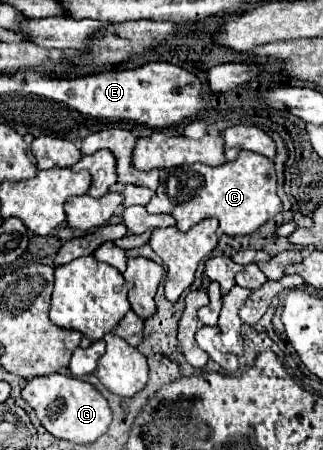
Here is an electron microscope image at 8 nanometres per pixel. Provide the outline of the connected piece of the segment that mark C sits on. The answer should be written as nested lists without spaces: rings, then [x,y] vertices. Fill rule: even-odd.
[[[240,150],[238,158],[220,166],[206,164],[182,164],[170,170],[160,170],[160,186],[156,198],[146,206],[150,214],[170,214],[176,218],[180,232],[188,232],[192,226],[206,218],[216,218],[220,230],[228,236],[244,236],[256,232],[262,224],[282,212],[282,200],[276,194],[274,162],[262,154]]]

